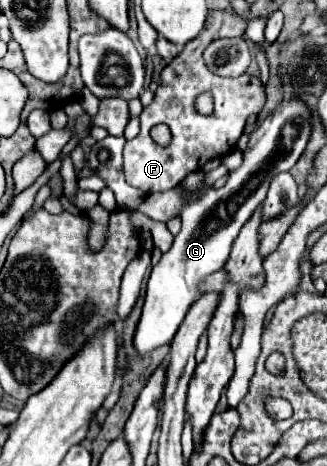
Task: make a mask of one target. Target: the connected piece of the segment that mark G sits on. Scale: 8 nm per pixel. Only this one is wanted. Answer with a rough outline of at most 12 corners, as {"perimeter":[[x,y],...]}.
{"perimeter":[[285,98],[243,166],[181,210],[147,282],[133,346],[171,344],[225,266],[269,180],[303,154],[309,108]]}

